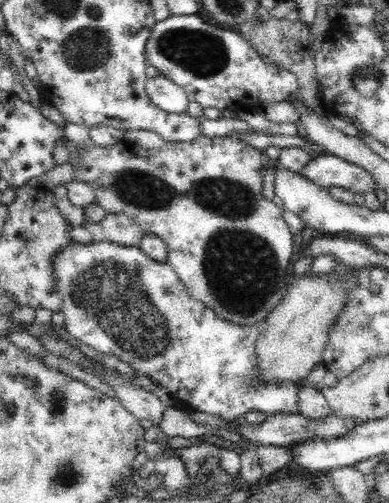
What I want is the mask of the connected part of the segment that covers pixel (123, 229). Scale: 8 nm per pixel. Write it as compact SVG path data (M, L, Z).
M123 213L105 215L100 225L105 240L128 247L139 247L144 235L140 226L131 217Z

